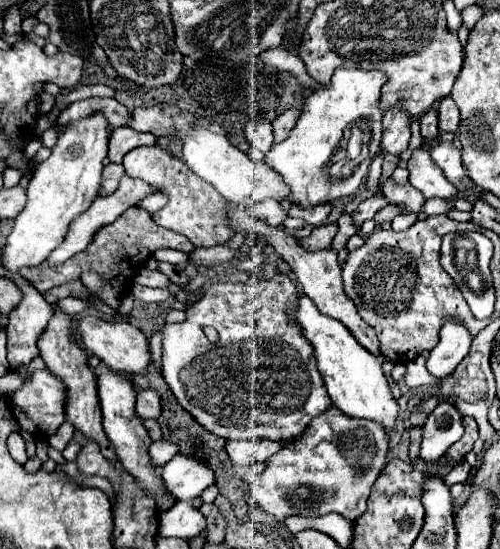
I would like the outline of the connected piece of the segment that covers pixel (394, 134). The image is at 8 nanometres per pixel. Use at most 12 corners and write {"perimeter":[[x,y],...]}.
{"perimeter":[[402,111],[382,119],[380,147],[400,155],[408,149],[410,119]]}

